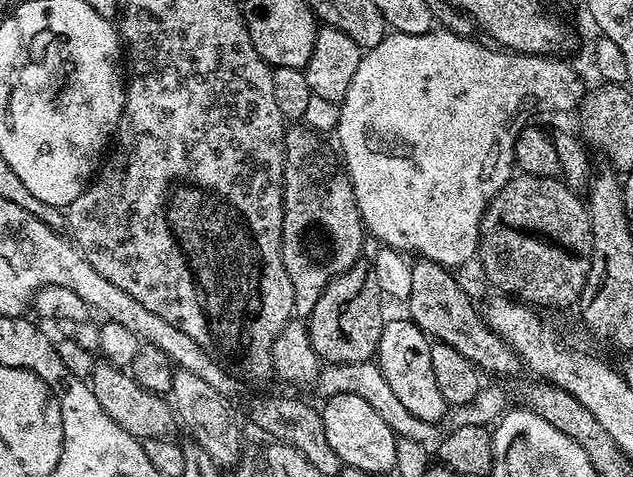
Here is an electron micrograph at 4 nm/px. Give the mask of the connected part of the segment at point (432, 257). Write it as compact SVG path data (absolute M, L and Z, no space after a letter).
M434 28L427 34L398 34L396 32L386 33L383 44L379 44L375 48L364 51L361 56L361 63L359 69L355 72L355 77L351 79L351 88L347 88L347 96L339 103L341 107L341 115L335 131L335 138L341 141L340 153L343 155L343 166L349 175L349 183L353 186L355 192L355 200L357 201L357 211L361 213L361 220L366 231L382 247L389 247L400 252L408 252L410 250L413 256L418 259L425 259L427 261L434 261L435 264L445 266L448 268L456 268L461 266L464 262L474 261L477 253L477 247L481 240L481 217L485 214L485 209L489 207L489 202L498 194L500 190L508 184L510 178L515 174L515 163L513 161L513 149L515 148L515 140L519 136L519 132L530 125L532 114L565 114L568 110L576 111L581 105L581 100L587 93L587 86L581 83L581 78L568 66L565 62L560 62L560 57L546 56L544 54L518 54L516 52L506 52L501 48L492 48L488 50L485 46L480 46L479 43L473 42L472 37L465 37L463 35L455 35L451 31L444 28Z

